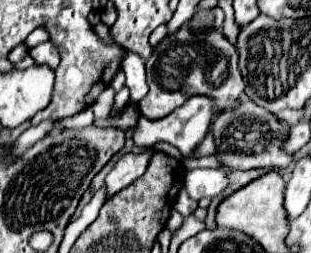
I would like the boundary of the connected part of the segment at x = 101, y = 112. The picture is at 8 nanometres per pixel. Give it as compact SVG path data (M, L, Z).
M108 86L92 104L91 109L94 113L95 119L108 118L112 105L114 103L115 91Z

